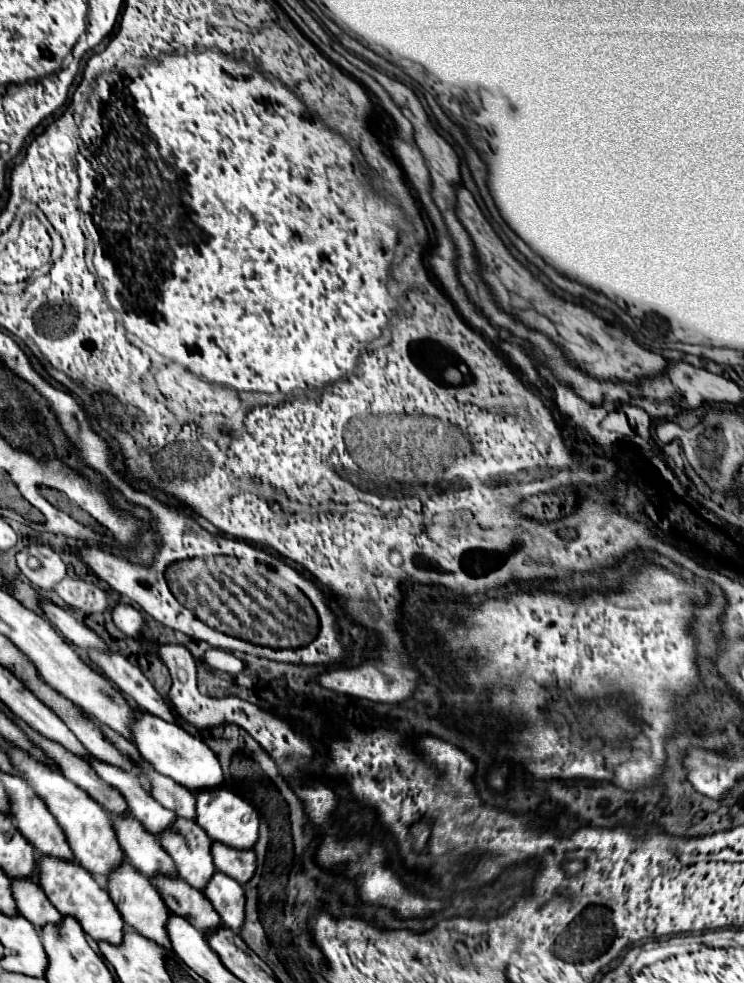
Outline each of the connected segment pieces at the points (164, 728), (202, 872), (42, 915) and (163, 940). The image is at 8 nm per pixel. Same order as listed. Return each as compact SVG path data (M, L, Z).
M143 711L143 713L135 713L131 733L133 733L133 741L135 741L137 749L141 751L141 755L161 775L167 775L193 791L223 785L223 771L221 771L221 765L219 765L215 753L201 739L187 733L181 725L169 723L149 711Z
M177 817L177 833L161 833L161 847L173 857L181 877L203 891L211 879L215 865L211 859L211 841L197 821Z
M11 881L13 899L17 901L17 909L35 925L37 931L45 923L59 923L63 917L49 905L49 899L45 897L43 889L39 885L33 885L33 881Z
M123 861L123 865L117 865L117 869L113 869L113 873L109 873L107 891L109 891L109 897L113 899L115 907L119 909L121 917L125 919L125 923L129 923L141 935L147 933L149 939L153 939L165 947L171 947L169 937L165 933L169 909L165 907L159 891L151 885L151 881L147 877L141 877L141 873L137 873L137 869L133 869L133 865L129 865L129 861Z

